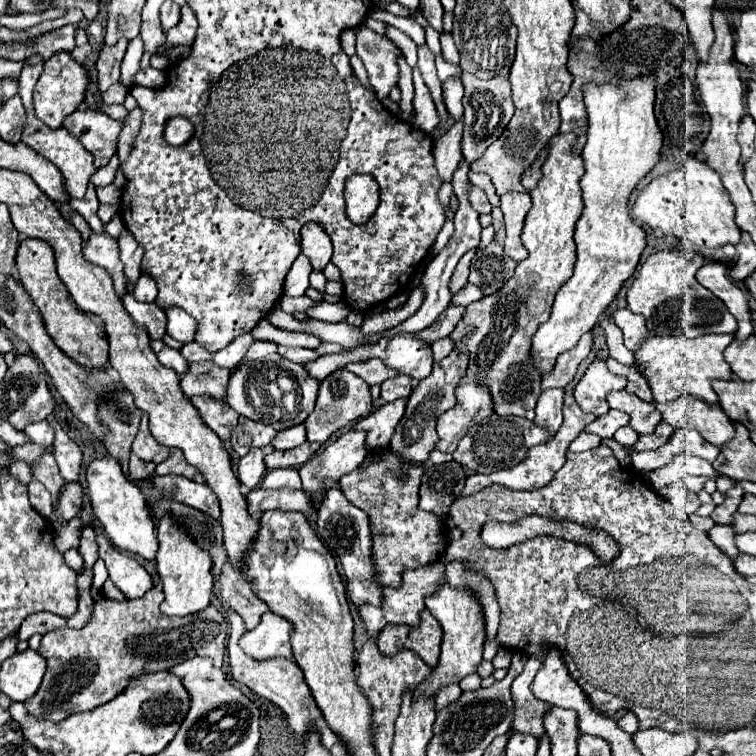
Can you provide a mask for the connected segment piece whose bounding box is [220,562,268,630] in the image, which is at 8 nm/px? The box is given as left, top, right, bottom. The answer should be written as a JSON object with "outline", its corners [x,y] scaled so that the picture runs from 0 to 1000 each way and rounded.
{"outline":[[[302,743],[294,749],[291,770],[294,770],[291,796],[320,815],[325,833],[339,831],[344,823],[344,815],[354,810],[354,802],[336,788],[325,765]]]}

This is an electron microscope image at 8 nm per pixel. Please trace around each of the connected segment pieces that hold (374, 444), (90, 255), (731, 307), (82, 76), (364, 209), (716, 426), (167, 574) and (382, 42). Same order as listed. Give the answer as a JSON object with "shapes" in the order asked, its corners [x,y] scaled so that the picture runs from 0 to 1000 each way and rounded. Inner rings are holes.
{"shapes":[[[[524,529],[524,532],[508,534],[468,561],[466,569],[484,571],[484,595],[487,598],[497,598],[516,587],[521,566],[534,548],[534,537],[537,537],[537,529]]],[[[122,310],[119,317],[111,323],[111,341],[127,352],[135,352],[146,360],[151,370],[151,384],[159,394],[167,392],[167,362],[164,352],[156,341],[156,320],[143,310]]],[[[937,344],[921,362],[923,373],[937,381],[947,394],[952,394],[963,413],[974,421],[976,437],[974,450],[987,450],[995,442],[995,415],[987,397],[987,389],[971,376],[966,365],[966,354],[958,347]]],[[[74,69],[69,77],[63,77],[58,82],[58,93],[50,103],[48,119],[45,119],[45,143],[48,143],[48,153],[61,161],[61,167],[66,169],[77,169],[82,167],[82,161],[87,159],[87,153],[93,153],[108,135],[111,135],[111,124],[116,116],[116,95],[108,85],[103,85],[93,69]]],[[[471,230],[458,238],[455,249],[458,259],[458,286],[468,296],[481,296],[489,291],[489,286],[497,280],[503,270],[500,259],[500,243],[487,230]]],[[[902,524],[884,534],[868,537],[876,548],[876,556],[892,566],[918,566],[929,574],[931,582],[955,593],[974,577],[974,566],[958,542],[944,534],[934,534],[918,524]]],[[[214,685],[209,693],[209,733],[206,733],[206,754],[212,759],[214,775],[217,775],[217,796],[212,802],[212,810],[220,815],[246,815],[259,812],[270,807],[278,799],[280,791],[280,741],[275,733],[270,733],[251,709],[246,709],[238,698],[228,693],[225,685]]],[[[476,32],[471,37],[471,74],[481,82],[500,130],[511,130],[526,108],[524,61],[511,48],[503,48]]]]}

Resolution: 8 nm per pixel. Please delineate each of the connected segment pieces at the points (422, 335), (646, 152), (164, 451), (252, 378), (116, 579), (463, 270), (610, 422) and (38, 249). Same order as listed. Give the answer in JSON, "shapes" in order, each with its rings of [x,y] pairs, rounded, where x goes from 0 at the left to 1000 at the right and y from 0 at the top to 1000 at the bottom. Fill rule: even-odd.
{"shapes":[[[[614,405],[590,407],[590,413],[585,413],[585,418],[579,418],[579,423],[569,434],[563,434],[563,439],[553,439],[553,447],[563,450],[566,455],[571,455],[582,447],[590,447],[601,437],[601,431],[611,421],[611,415],[614,415]]],[[[839,103],[820,116],[778,111],[772,124],[780,167],[772,196],[775,230],[767,238],[772,280],[759,310],[765,341],[757,368],[735,389],[725,426],[714,429],[704,447],[704,466],[714,492],[730,489],[735,471],[759,460],[767,444],[786,434],[791,418],[844,352],[854,320],[852,304],[831,283],[831,262],[841,243],[868,220],[876,196],[876,175],[865,156],[865,103]]],[[[193,548],[188,550],[185,569],[183,569],[180,579],[177,579],[175,595],[177,595],[177,601],[180,601],[183,606],[188,606],[190,611],[204,611],[204,614],[212,614],[212,611],[220,608],[220,606],[225,603],[225,598],[228,598],[228,593],[214,590],[214,587],[209,587],[209,585],[201,579],[201,574],[198,574],[198,569],[196,569],[196,550],[193,550]]],[[[362,468],[352,476],[336,476],[336,481],[317,481],[304,497],[299,532],[317,550],[347,561],[357,561],[362,569],[378,569],[384,563],[399,561],[407,553],[407,548],[415,542],[418,521],[421,503],[413,500],[402,484],[384,479],[370,468]],[[378,519],[389,519],[394,534],[370,534]]],[[[130,706],[127,717],[132,725],[130,733],[140,743],[146,767],[159,778],[167,791],[185,791],[201,778],[198,759],[175,735],[151,725],[138,706]]],[[[622,331],[622,333],[616,333],[616,336],[611,339],[611,344],[606,347],[603,360],[601,360],[601,365],[598,365],[598,373],[595,373],[598,389],[616,378],[616,373],[619,373],[619,360],[622,360],[622,347],[624,347],[627,336],[630,336],[630,331]]],[[[804,542],[799,550],[791,550],[783,561],[775,563],[775,571],[783,571],[783,574],[791,574],[794,579],[810,579],[812,571],[820,566],[820,563],[828,563],[831,561],[831,550],[828,545],[820,545],[820,542]]],[[[32,315],[21,336],[21,357],[24,357],[29,378],[45,397],[48,407],[53,410],[61,437],[69,444],[71,455],[82,466],[87,466],[98,479],[114,487],[130,487],[130,489],[138,487],[143,476],[143,452],[140,452],[138,429],[130,418],[103,410],[87,378],[74,362],[74,344],[71,344],[71,331],[66,328],[66,323],[61,323],[58,317],[48,317],[48,315]]]]}

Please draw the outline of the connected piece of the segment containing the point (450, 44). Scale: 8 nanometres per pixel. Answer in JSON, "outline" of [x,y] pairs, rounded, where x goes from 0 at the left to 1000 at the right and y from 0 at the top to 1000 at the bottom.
{"outline":[[[587,42],[587,45],[582,48],[582,58],[585,58],[585,74],[587,74],[587,79],[595,82],[595,85],[608,85],[606,66],[603,66],[601,53],[598,53],[598,48],[595,48],[593,42]]]}

